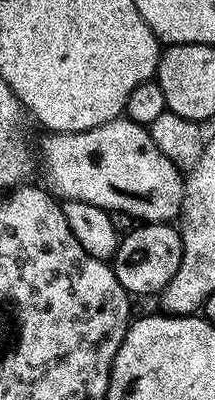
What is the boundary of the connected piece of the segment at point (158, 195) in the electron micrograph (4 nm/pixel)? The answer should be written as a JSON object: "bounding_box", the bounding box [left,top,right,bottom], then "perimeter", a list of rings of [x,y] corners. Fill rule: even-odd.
{"bounding_box":[40,115,188,223],"perimeter":[[[125,115],[83,133],[46,135],[42,145],[40,141],[40,161],[46,164],[46,173],[55,185],[53,188],[63,198],[92,203],[114,215],[127,213],[142,223],[170,223],[175,220],[173,217],[181,218],[188,205],[188,181],[183,170],[177,169],[172,159],[156,147],[147,126],[138,125]]]}

